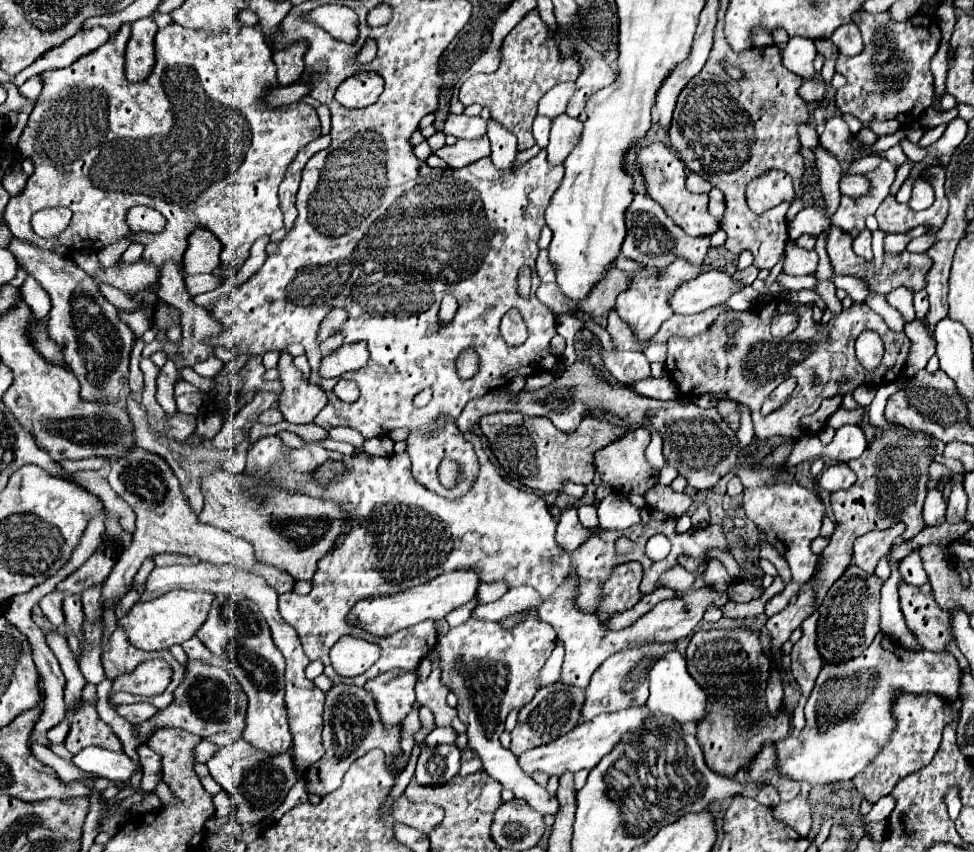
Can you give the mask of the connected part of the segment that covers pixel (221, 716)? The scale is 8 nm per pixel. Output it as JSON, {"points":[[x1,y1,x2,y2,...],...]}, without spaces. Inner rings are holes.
{"points":[[190,661,186,667,184,683,174,691,174,701,170,707,162,709,150,721,136,725,140,741,148,741,154,727,180,727,194,735,214,735,222,731,244,731,246,727,246,709,248,699,238,681,230,677,222,667,204,665,200,661]]}

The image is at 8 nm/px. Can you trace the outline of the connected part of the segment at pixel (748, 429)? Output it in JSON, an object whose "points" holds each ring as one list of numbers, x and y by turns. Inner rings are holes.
{"points":[[740,405,740,429,738,429,738,443,741,448,745,448,752,443,754,439,754,431,752,431,752,421,750,421,750,411,746,411,744,405]]}

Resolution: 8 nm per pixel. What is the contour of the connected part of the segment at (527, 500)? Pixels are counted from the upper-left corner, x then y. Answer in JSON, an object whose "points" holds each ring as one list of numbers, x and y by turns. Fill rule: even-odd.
{"points":[[472,431,464,433,463,436,466,441,474,445,480,471,472,489,462,499,444,499,428,491,424,485,418,485,418,481,412,477,410,457,406,453,392,455,392,457,372,457,368,453,362,453,358,457,348,457,334,451,326,451,322,445,316,443,304,445,300,449,290,449,276,435,262,437,254,443,254,447,250,447,248,463,246,463,248,471,268,473,268,467,272,467,274,463,280,469,290,467,296,473,296,477,304,479,304,485,288,481,284,483,286,489,296,489,302,493,312,493,312,497,326,497,326,499,340,501,340,505,346,509,350,517,348,521,350,533,338,541,338,547,334,549,332,555,320,561,318,571,312,579,314,585,312,591,304,597,290,591,280,595,278,599,280,617,296,629,306,657,310,661,320,659,324,663,324,675,332,679,332,683,350,683,362,687,370,677,384,673,388,669,416,671,420,661,436,645,434,621,422,621,390,637,370,637,370,633,362,633,362,629,346,621,346,613,350,611,350,607,354,607,356,601,364,597,398,593,402,589,422,585,446,571,474,569,484,583,506,581,510,587,530,585,546,599,548,595,552,595,554,587,564,581,570,569,574,569,580,579,578,605,582,611,594,613,594,609,598,607,598,587,602,585,602,581,606,581,606,575,610,575,610,569,614,565,626,561,644,563,646,583,642,585,642,591,650,593,654,589,656,579,664,571,677,565,678,555,706,559,704,549,708,547,722,547,724,551,728,551,726,537,718,525,706,525,678,535,674,531,676,527,674,517,668,517,666,513,654,509,642,509,642,523,624,531,594,529,598,531,598,535,590,537,576,551,566,553,554,541,556,521,546,501,532,491,522,491,506,483,496,471,496,467,490,463,488,455,484,453,480,437,474,435],[328,461,338,461,346,467,342,477,336,477,328,485,320,485,314,479,304,477,304,469,306,473,310,473],[656,533,662,533,672,541,672,551,664,561,652,561,646,555,646,541],[620,537,634,541,634,549,626,555,616,553,616,541],[344,635,366,639,370,643,380,645,382,649,380,659,366,673,352,679,342,679,340,675,336,675,328,655,332,645]]}

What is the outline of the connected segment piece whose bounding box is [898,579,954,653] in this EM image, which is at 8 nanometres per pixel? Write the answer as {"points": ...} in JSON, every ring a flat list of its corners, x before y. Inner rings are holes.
{"points":[[900,579,898,591,906,625,918,637,918,643,926,651,944,651,948,641,954,639,950,631,950,615,936,605,930,583,914,587]]}

